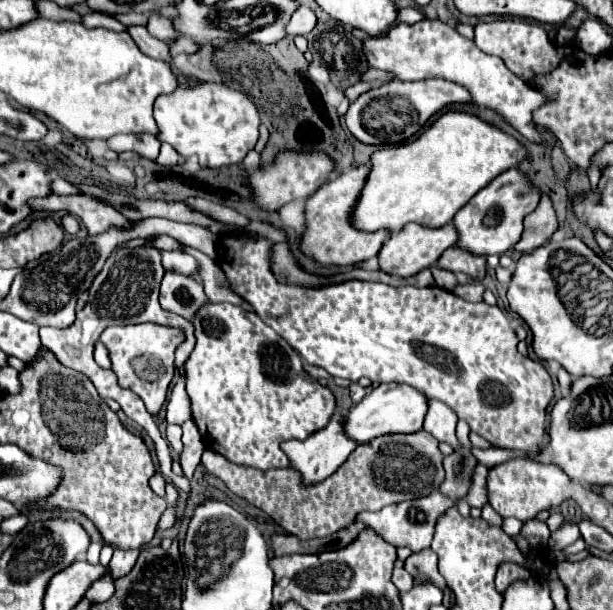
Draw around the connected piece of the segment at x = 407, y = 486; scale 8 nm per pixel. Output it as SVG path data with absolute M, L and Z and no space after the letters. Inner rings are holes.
M417 431L411 435L383 435L365 445L359 445L339 467L339 471L335 471L323 483L313 487L303 487L295 471L261 471L253 467L241 467L209 449L203 453L201 463L209 473L219 477L235 495L259 507L279 527L303 541L335 535L339 529L351 525L363 511L381 511L385 505L425 497L433 491L433 485L435 489L439 489L445 479L439 443L427 431ZM377 475L387 475L387 489Z

